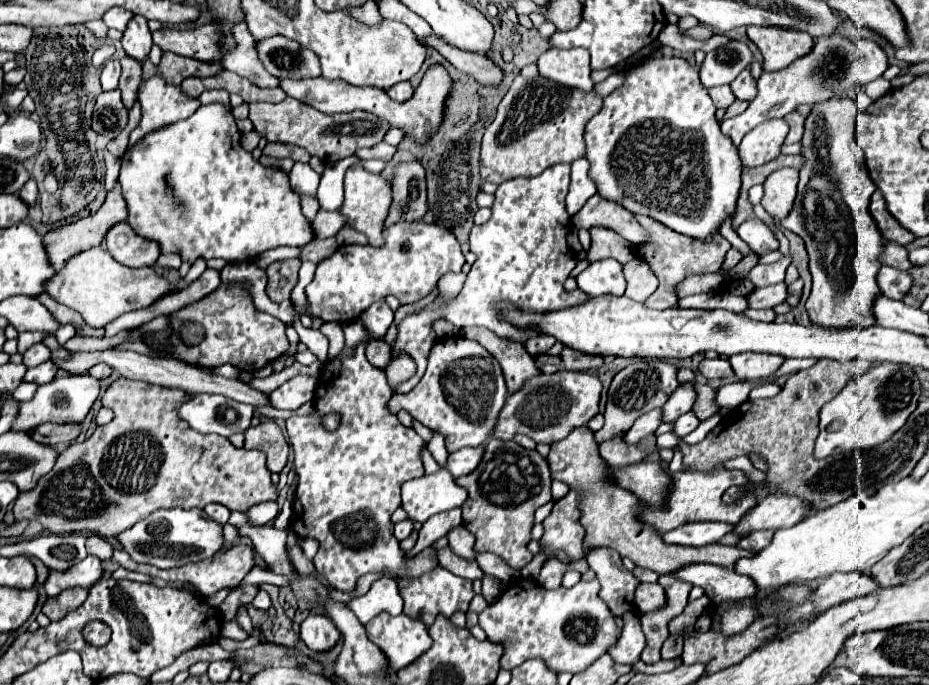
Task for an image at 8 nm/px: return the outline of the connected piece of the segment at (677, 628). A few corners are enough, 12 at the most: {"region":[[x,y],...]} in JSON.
{"region":[[710,598],[688,602],[669,622],[670,635],[692,632]]}

